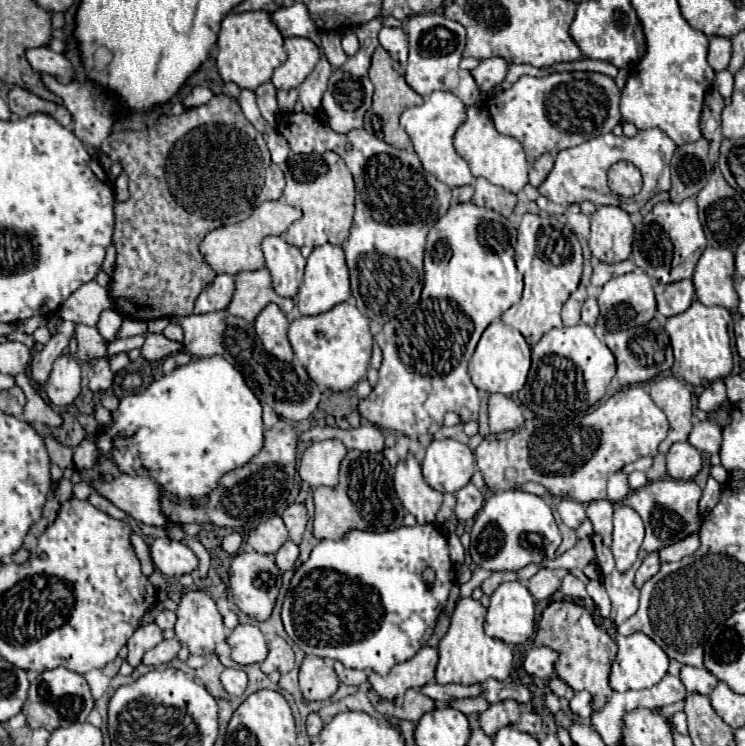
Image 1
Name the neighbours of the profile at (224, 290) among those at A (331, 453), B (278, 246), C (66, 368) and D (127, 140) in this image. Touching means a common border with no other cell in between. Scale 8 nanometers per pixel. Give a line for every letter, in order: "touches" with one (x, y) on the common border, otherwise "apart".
A: apart
B: apart
C: apart
D: touches (200, 292)

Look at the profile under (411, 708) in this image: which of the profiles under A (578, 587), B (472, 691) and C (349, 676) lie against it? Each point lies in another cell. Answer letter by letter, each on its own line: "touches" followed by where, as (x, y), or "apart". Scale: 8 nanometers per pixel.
A: apart
B: touches (427, 696)
C: apart

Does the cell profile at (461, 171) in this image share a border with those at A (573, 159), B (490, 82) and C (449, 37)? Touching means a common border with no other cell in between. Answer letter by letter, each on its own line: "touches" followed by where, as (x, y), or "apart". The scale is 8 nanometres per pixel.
A: apart
B: apart
C: touches (450, 92)

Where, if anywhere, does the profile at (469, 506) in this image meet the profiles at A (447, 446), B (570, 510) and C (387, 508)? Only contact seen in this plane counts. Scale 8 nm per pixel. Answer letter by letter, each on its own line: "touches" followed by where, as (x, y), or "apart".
A: touches (462, 487)
B: apart
C: apart

